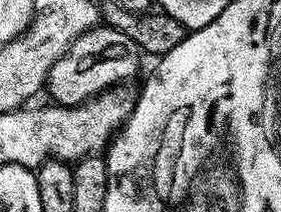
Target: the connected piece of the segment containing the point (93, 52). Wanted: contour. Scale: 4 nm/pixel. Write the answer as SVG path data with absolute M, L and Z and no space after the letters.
M98 25L85 34L80 34L70 44L70 48L50 68L46 83L46 94L58 106L80 106L91 98L98 98L105 90L128 84L140 70L142 51L130 40L130 36L122 36L114 28Z

